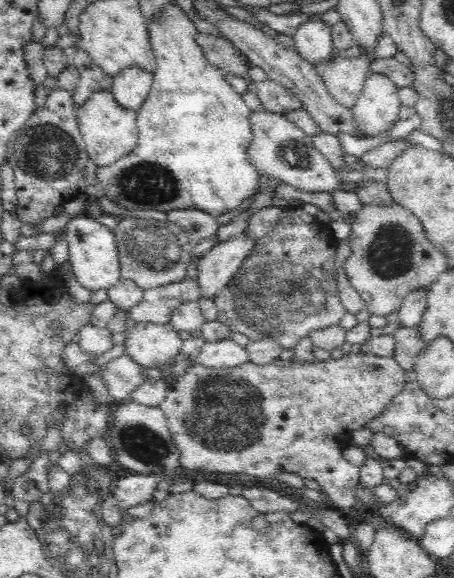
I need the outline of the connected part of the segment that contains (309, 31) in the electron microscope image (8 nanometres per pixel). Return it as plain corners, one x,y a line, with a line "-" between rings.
317,16
312,21
303,22
292,36
297,53
312,65
331,59
335,53
331,29

